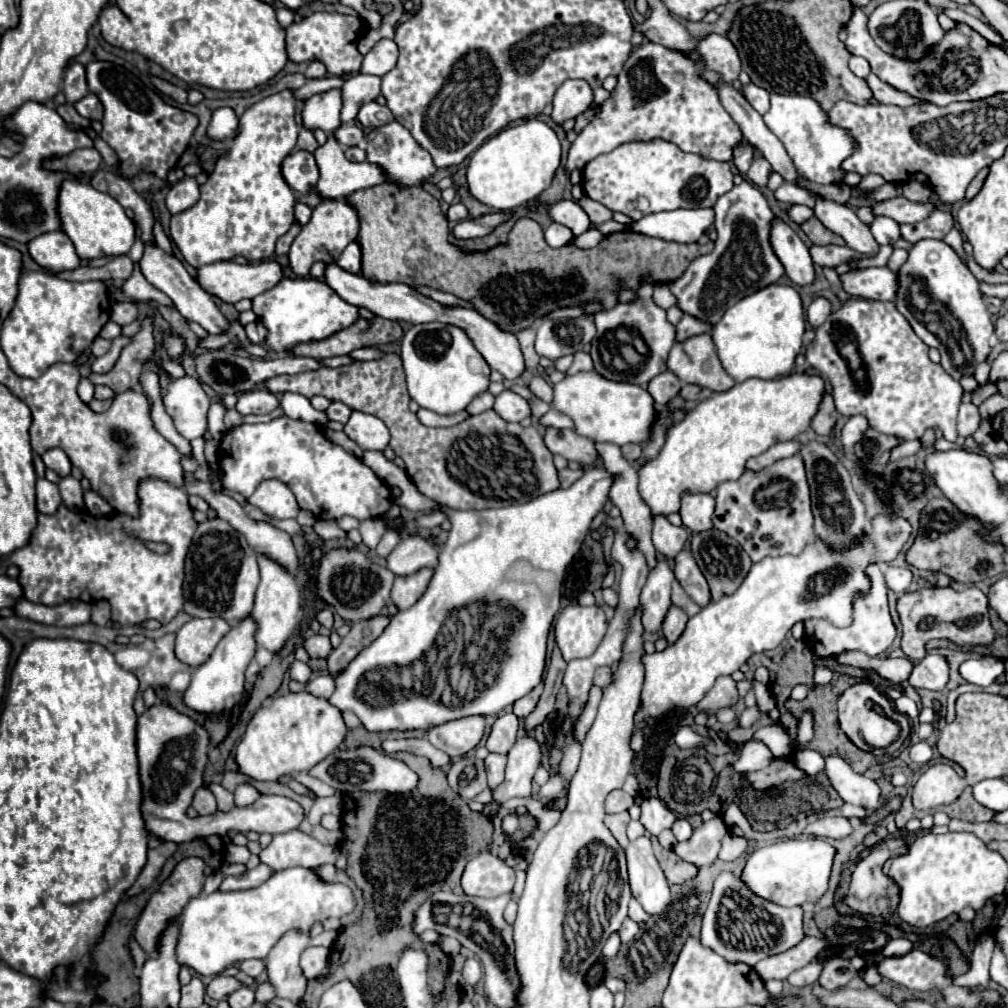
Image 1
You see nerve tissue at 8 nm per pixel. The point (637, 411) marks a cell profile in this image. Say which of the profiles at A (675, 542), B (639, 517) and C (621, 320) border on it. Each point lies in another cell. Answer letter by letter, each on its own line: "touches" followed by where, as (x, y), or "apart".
A: apart
B: touches (608, 443)
C: touches (619, 380)

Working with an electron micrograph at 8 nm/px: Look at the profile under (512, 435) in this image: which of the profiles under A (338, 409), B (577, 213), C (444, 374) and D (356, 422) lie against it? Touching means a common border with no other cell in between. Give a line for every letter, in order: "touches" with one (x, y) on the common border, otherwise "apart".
A: touches (343, 404)
B: apart
C: touches (404, 375)
D: touches (377, 418)

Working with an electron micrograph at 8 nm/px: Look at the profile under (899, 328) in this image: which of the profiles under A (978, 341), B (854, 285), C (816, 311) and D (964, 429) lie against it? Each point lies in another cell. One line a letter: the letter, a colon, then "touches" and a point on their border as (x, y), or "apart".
A: touches (910, 325)
B: touches (872, 299)
C: touches (823, 321)
D: touches (956, 419)

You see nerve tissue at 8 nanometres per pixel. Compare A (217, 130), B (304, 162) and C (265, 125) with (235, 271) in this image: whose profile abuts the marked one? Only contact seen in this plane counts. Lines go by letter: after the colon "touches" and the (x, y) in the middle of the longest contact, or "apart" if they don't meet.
A: apart
B: apart
C: touches (213, 262)

